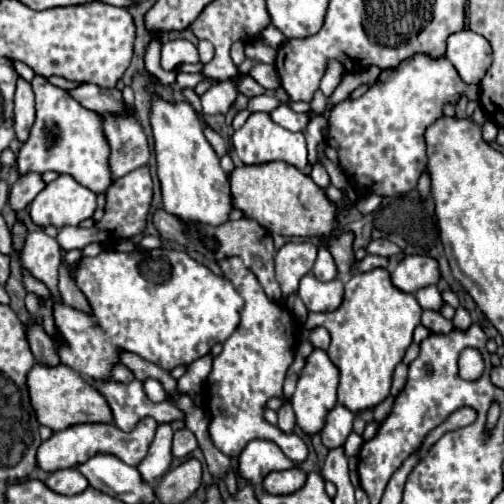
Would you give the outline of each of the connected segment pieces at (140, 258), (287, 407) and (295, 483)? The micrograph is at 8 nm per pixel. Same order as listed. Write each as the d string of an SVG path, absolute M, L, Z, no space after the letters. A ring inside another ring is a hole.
M136 246L132 252L104 250L94 258L82 256L80 266L70 270L70 276L88 298L94 316L78 312L66 304L54 304L54 320L62 338L66 340L66 346L58 350L58 356L62 364L90 378L110 378L110 368L114 362L118 362L120 348L136 352L144 360L154 362L164 370L186 366L208 354L216 342L224 342L236 330L240 310L244 306L244 298L236 292L230 280L212 274L204 264L196 262L182 250L146 250L140 246Z
M284 400L282 408L278 410L278 428L284 432L292 432L294 424L296 424L296 418L294 418L292 404L290 404L290 400Z
M300 468L270 472L262 482L262 490L268 494L292 494L304 484L304 480L306 472L302 472Z

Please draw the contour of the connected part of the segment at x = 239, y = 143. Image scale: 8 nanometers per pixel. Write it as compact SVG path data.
M266 112L250 114L246 124L234 132L232 144L234 144L238 158L244 164L264 164L264 162L272 162L272 160L282 160L286 164L296 166L298 170L304 170L304 166L308 164L308 160L306 160L308 150L306 150L306 140L304 140L302 132L290 132L290 130L278 126L276 122L270 120L270 116Z

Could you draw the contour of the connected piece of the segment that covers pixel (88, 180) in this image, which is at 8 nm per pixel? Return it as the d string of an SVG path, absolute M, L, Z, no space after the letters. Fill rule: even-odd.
M34 76L32 90L36 94L36 122L28 142L18 152L18 172L54 170L70 174L96 194L104 192L112 184L112 176L108 176L108 142L100 128L100 116L80 106L66 90L52 86L44 76Z

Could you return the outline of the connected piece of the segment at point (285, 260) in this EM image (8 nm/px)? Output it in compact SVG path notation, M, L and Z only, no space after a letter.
M288 242L276 254L276 280L282 288L280 304L286 304L288 296L298 290L298 282L304 274L308 274L316 260L316 246L302 242Z

